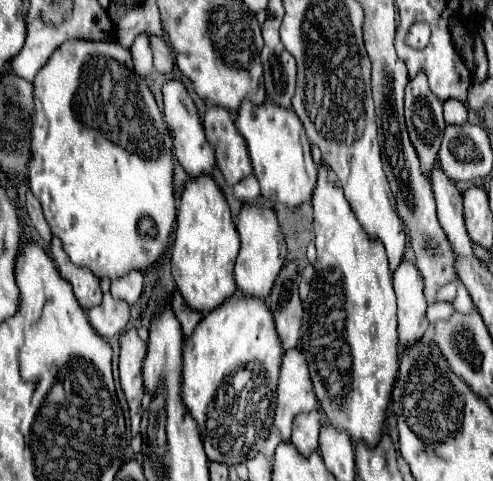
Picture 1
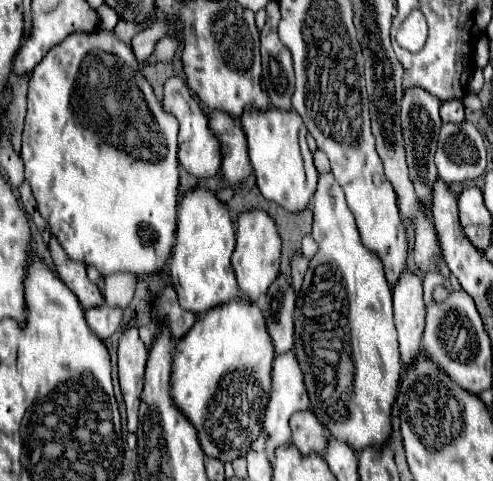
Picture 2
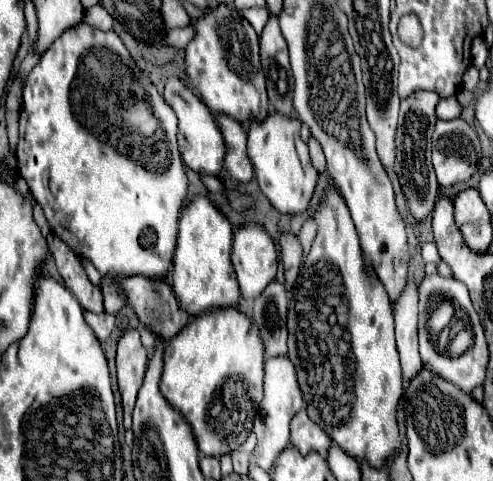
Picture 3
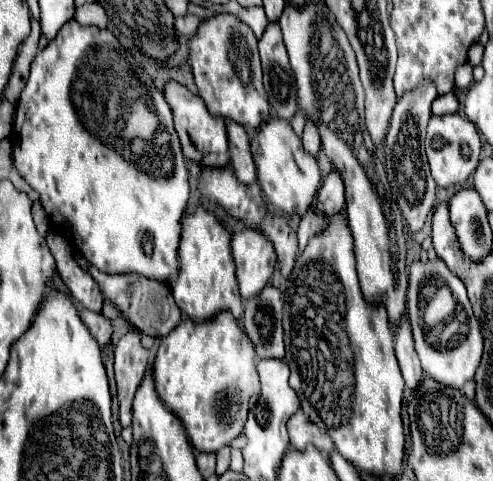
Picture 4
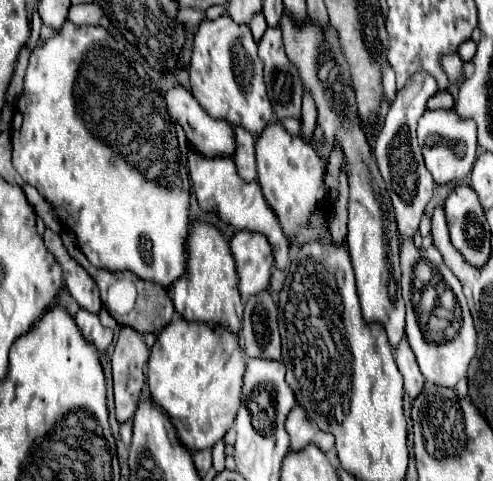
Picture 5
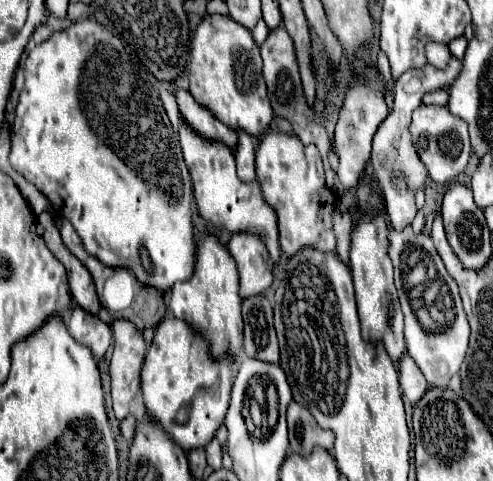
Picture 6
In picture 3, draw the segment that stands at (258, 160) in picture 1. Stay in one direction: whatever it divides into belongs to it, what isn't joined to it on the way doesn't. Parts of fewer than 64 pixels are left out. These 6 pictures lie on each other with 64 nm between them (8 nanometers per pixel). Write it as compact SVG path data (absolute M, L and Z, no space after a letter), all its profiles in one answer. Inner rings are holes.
M270 114L268 120L262 120L260 124L250 124L248 130L248 156L254 164L258 186L264 192L264 196L270 200L270 204L278 212L286 212L286 214L300 214L300 212L304 214L318 182L318 178L314 178L318 176L316 170L314 168L304 170L302 160L298 156L296 150L298 130L300 130L300 122L296 118L288 120L286 116L280 114ZM306 172L312 172L314 176L308 176Z

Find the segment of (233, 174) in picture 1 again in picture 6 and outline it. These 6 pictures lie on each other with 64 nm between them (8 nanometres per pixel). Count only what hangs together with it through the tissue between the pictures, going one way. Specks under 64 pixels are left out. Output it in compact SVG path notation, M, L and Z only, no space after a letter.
M238 132L238 146L236 146L236 168L238 176L244 182L252 182L256 172L254 172L254 152L256 152L256 140L248 136L246 132Z

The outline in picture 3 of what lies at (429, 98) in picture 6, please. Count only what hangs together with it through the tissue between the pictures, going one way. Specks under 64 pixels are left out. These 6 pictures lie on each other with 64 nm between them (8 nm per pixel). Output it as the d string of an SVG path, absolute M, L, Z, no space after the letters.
M454 96L450 98L442 98L436 106L436 116L440 120L452 120L452 118L460 118L460 112L462 112L462 106L458 104L458 100Z

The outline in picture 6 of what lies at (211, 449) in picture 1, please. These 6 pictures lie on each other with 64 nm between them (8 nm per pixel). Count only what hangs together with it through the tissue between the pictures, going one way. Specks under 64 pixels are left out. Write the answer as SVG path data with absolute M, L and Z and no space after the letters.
M164 316L156 326L140 372L146 416L158 420L162 430L184 450L206 446L228 412L234 364L230 358L212 360L208 344L184 320Z

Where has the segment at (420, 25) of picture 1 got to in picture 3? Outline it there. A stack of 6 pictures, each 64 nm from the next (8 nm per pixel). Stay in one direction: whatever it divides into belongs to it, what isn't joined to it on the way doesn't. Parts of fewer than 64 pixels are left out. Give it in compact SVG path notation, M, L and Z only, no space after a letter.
M404 16L404 20L400 20L400 38L408 40L408 44L420 40L420 24L416 24L416 16Z

